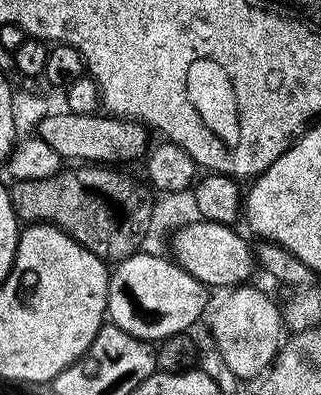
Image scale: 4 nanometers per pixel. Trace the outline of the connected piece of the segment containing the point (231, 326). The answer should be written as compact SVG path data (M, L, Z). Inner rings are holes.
M250 287L230 288L222 297L225 298L213 313L213 341L217 344L217 353L235 376L256 378L268 370L283 344L278 302L272 296Z

